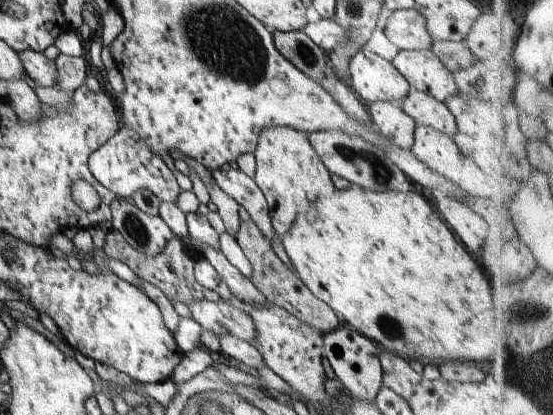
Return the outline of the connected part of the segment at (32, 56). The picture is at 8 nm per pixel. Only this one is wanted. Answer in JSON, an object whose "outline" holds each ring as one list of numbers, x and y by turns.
{"outline":[[33,50,20,51,18,56,22,61,25,74,36,84,45,87,58,86,59,75,54,61,48,59,43,53]]}

